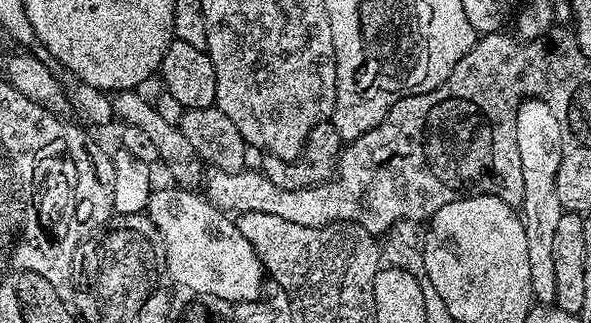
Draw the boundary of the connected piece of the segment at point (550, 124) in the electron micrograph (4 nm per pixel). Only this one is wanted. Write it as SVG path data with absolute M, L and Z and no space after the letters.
M529 96L517 103L515 116L515 144L519 148L519 160L523 164L523 200L519 207L523 232L527 232L527 260L531 260L533 297L538 303L555 303L555 232L563 209L556 192L556 173L563 160L563 132L559 132L559 120L543 100Z

